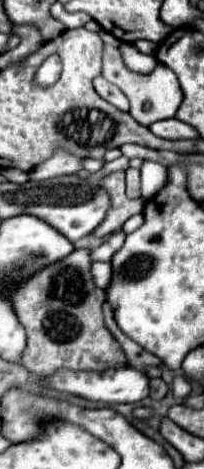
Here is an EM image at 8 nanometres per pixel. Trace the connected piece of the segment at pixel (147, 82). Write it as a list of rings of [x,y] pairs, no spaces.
[[[104,45],[102,55],[102,75],[98,75],[94,79],[94,89],[98,91],[100,97],[104,97],[108,103],[112,103],[114,107],[118,107],[120,111],[128,111],[128,101],[130,103],[129,114],[140,125],[152,125],[154,121],[160,119],[170,119],[176,115],[178,105],[182,103],[182,87],[178,83],[178,77],[174,75],[172,69],[166,69],[166,65],[158,63],[158,67],[154,69],[154,73],[148,75],[140,75],[140,73],[130,73],[124,62],[122,61],[120,51],[112,45]]]

